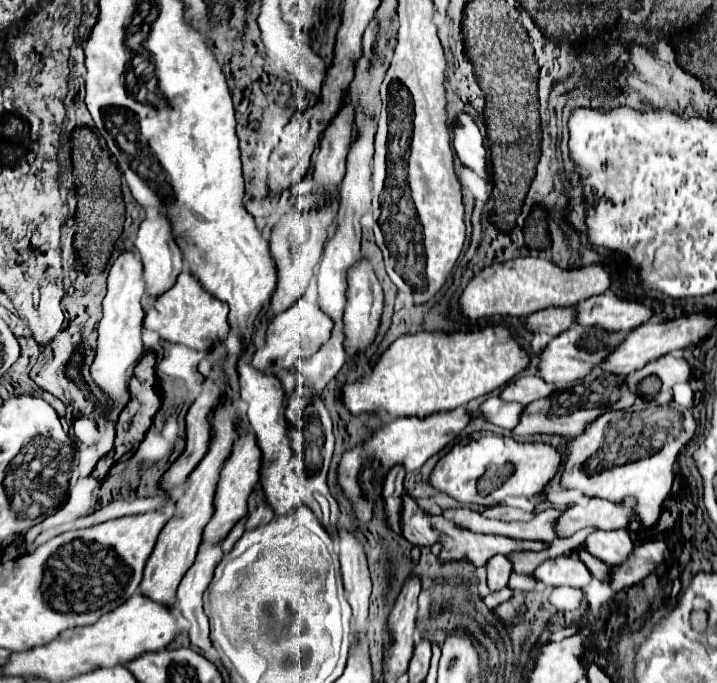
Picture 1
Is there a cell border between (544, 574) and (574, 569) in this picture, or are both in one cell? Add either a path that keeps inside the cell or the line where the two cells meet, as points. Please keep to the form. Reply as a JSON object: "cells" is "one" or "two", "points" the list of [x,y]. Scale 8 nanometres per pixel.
{"cells":"one","points":[[546,577]]}

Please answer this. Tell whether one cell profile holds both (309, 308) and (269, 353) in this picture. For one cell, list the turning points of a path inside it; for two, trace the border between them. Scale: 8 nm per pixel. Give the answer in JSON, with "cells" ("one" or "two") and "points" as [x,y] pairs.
{"cells":"one","points":[[298,328]]}

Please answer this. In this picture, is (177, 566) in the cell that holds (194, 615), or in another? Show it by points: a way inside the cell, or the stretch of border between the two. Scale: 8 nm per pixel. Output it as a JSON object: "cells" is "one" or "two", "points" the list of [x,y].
{"cells":"two","points":[[176,606],[176,592],[182,583],[183,577],[193,566],[202,543]]}

